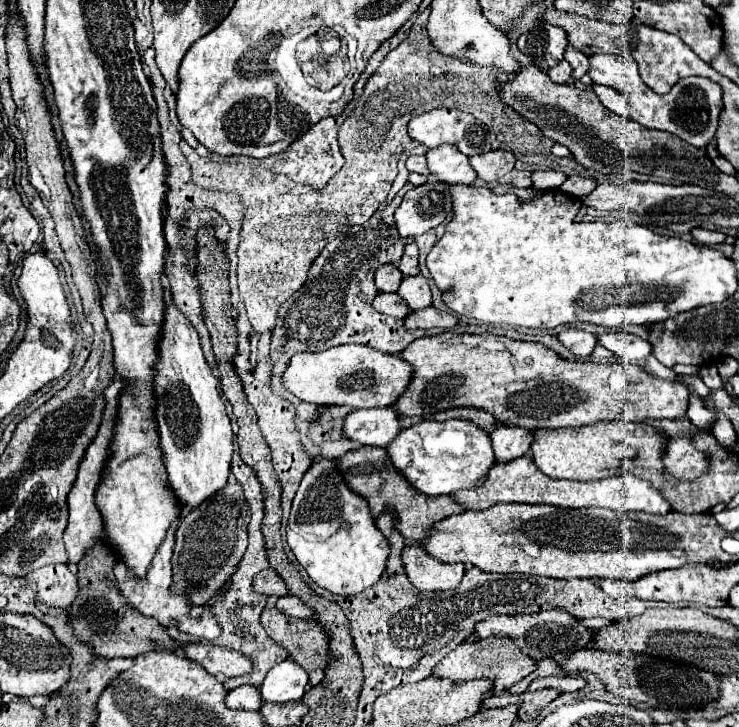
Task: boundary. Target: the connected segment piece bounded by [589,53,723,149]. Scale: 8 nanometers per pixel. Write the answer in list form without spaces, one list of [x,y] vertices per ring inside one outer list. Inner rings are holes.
[[[615,53],[591,55],[589,57],[589,75],[591,75],[593,83],[607,85],[607,87],[613,87],[619,93],[623,93],[629,103],[629,109],[631,109],[631,113],[629,113],[631,119],[635,119],[643,127],[669,131],[701,149],[711,141],[711,137],[717,131],[717,117],[723,109],[721,87],[707,77],[683,77],[671,87],[669,93],[659,95],[643,83],[643,79],[637,71],[637,63],[633,61],[631,55],[615,55]]]

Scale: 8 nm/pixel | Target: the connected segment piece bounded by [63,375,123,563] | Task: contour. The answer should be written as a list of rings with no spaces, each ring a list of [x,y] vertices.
[[[115,375],[115,379],[109,383],[109,387],[103,393],[103,397],[105,397],[105,411],[103,411],[103,417],[101,417],[101,425],[97,429],[97,435],[93,437],[93,441],[85,449],[85,455],[83,455],[83,459],[79,463],[77,479],[75,479],[71,491],[69,491],[69,497],[67,497],[69,523],[67,523],[67,529],[63,533],[63,541],[65,541],[65,549],[67,549],[67,555],[69,555],[71,563],[77,563],[81,559],[81,555],[85,555],[85,551],[93,545],[93,539],[105,539],[105,535],[103,535],[103,521],[101,521],[101,515],[99,515],[99,511],[95,507],[93,495],[95,495],[95,487],[99,483],[101,467],[103,467],[103,463],[105,463],[105,459],[109,455],[111,427],[113,427],[115,417],[117,417],[117,399],[119,399],[121,387],[123,387],[123,381]]]

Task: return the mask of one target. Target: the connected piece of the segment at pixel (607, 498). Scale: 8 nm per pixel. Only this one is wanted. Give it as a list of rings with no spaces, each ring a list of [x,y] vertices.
[[[521,457],[517,461],[509,463],[495,463],[487,475],[485,481],[463,491],[455,491],[451,495],[461,507],[467,509],[485,509],[493,503],[545,503],[545,505],[555,505],[555,507],[571,507],[571,509],[581,509],[581,507],[603,507],[611,511],[641,511],[641,513],[657,513],[665,515],[669,513],[671,505],[669,501],[655,491],[645,479],[637,475],[619,475],[619,477],[609,477],[603,481],[557,481],[547,475],[543,475],[531,457]]]

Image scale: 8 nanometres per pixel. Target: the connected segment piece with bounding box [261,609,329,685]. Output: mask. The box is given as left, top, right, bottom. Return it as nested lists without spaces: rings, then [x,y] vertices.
[[[265,609],[261,613],[261,625],[267,631],[267,635],[273,641],[277,641],[281,647],[285,647],[289,651],[289,657],[307,671],[311,685],[321,683],[323,667],[327,665],[329,647],[327,647],[327,635],[325,635],[325,631],[323,631],[323,627],[319,623],[315,623],[313,619],[287,617],[287,615],[281,615],[277,609]]]

